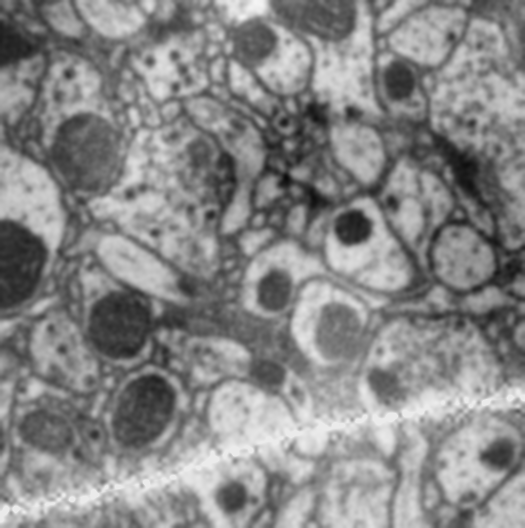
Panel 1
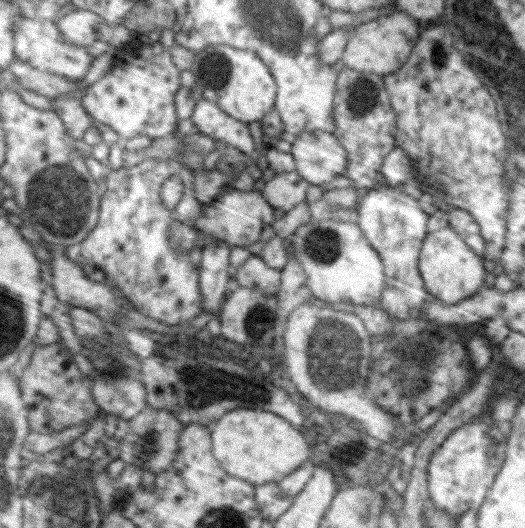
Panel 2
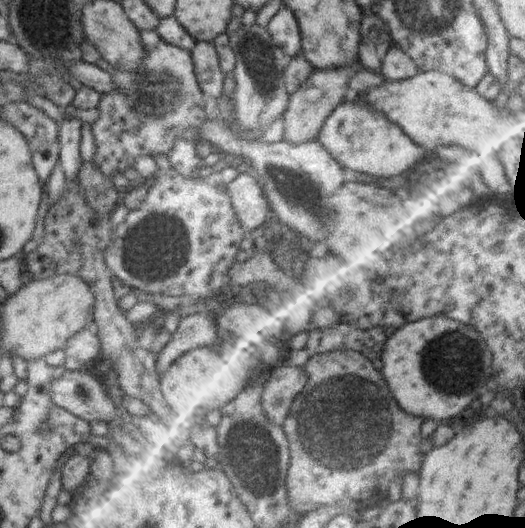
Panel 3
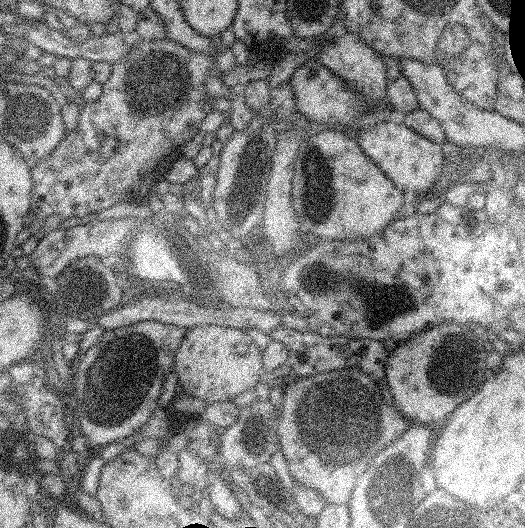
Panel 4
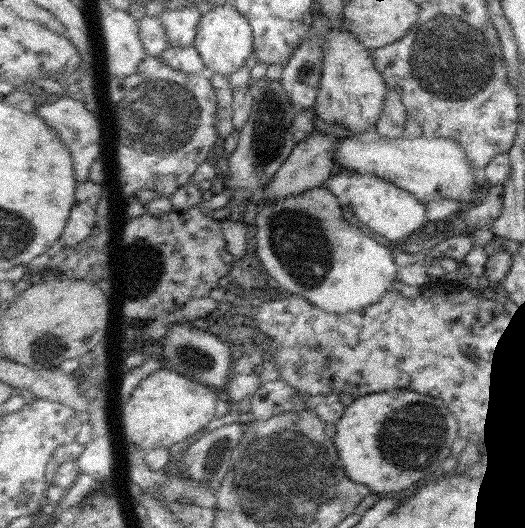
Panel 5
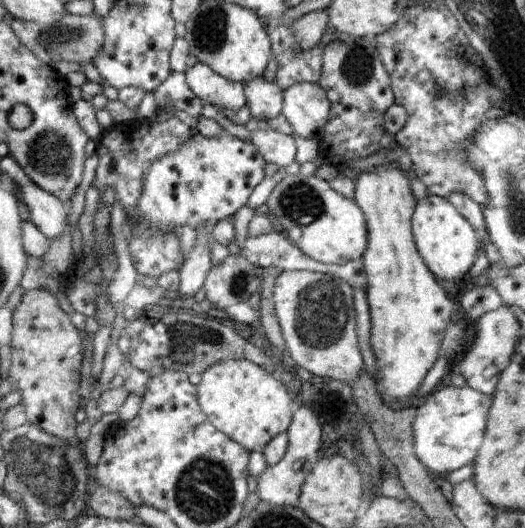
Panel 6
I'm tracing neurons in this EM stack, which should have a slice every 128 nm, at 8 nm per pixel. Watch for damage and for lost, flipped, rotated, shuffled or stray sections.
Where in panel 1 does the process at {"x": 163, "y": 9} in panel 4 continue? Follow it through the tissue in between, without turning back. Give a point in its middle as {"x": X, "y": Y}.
{"x": 241, "y": 82}

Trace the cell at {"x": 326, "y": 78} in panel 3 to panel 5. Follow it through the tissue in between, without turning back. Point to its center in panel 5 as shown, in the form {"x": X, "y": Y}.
{"x": 309, "y": 166}

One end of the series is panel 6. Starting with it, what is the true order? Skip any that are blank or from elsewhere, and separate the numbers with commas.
6, 2, 1, 4, 5, 3

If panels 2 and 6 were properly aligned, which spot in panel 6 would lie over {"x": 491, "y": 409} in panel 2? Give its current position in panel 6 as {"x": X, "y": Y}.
{"x": 481, "y": 373}

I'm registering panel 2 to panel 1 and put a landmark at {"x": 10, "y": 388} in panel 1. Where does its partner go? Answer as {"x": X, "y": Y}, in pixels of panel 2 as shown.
{"x": 16, "y": 443}

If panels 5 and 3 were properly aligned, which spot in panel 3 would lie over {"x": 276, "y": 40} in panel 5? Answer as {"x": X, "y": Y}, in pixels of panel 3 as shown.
{"x": 253, "y": 3}

